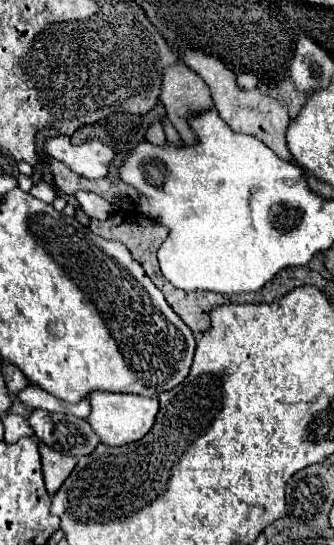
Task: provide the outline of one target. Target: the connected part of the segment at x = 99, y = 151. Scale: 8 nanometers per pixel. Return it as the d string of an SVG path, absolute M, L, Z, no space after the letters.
M65 135L45 139L43 149L47 155L65 163L69 171L85 179L103 179L107 175L109 163L115 157L115 153L101 141L87 139L81 145L73 145Z

